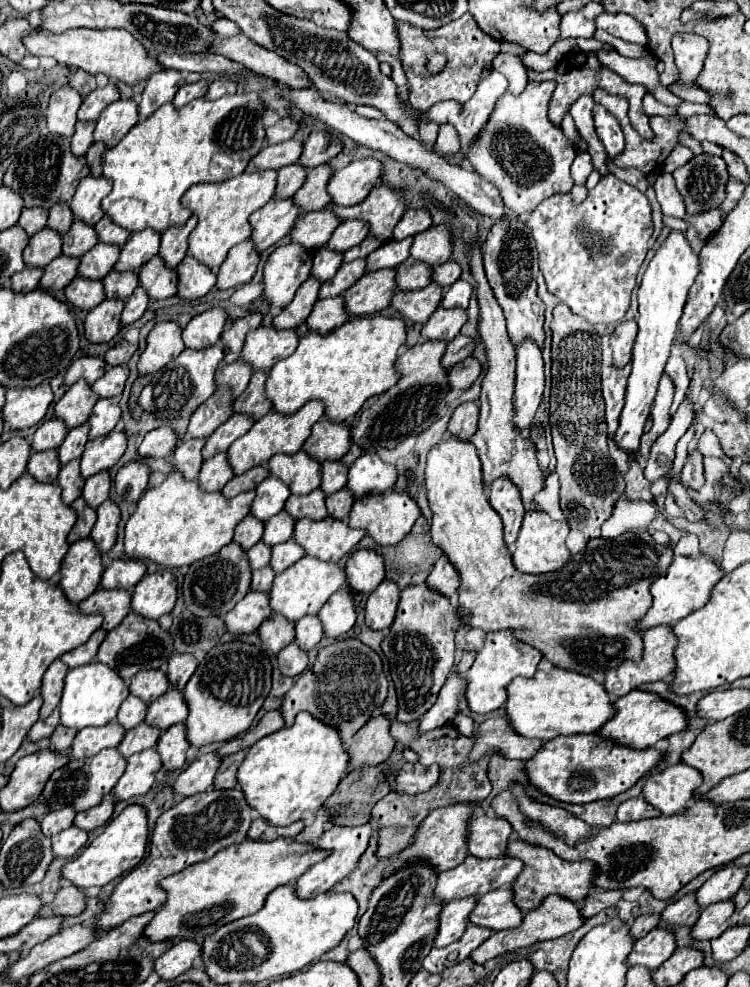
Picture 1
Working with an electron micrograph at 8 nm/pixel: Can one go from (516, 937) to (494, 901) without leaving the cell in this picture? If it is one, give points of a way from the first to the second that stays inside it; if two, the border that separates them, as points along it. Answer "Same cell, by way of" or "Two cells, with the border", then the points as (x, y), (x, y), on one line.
Two cells, with the border (493, 931), (498, 932), (501, 930), (516, 928), (518, 925), (521, 925), (523, 923), (525, 913)

